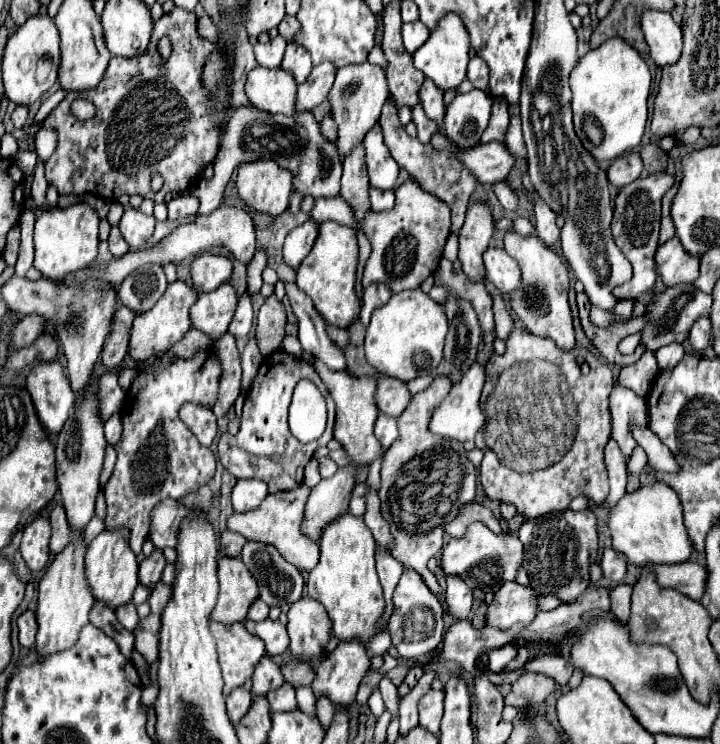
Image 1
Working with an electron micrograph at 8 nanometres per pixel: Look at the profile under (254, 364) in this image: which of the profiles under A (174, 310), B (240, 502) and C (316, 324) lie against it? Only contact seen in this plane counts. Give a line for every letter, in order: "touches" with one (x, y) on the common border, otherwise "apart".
A: apart
B: apart
C: apart

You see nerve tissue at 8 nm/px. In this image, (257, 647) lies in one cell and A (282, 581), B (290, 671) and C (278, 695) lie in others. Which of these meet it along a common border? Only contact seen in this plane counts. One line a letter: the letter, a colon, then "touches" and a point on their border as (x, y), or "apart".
A: apart
B: apart
C: apart

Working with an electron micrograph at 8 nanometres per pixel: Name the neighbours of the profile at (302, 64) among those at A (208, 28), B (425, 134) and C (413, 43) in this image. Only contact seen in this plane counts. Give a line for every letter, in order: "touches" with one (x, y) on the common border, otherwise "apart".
A: apart
B: apart
C: apart

